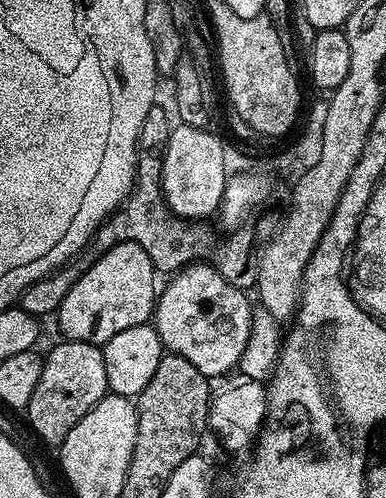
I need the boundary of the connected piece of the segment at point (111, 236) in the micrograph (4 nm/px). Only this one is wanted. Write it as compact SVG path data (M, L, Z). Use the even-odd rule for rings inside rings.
M156 105L145 113L145 121L141 121L141 129L137 137L137 159L135 161L135 183L127 195L127 200L114 211L110 219L104 221L95 230L95 238L91 240L89 249L84 249L78 255L68 258L58 271L33 281L24 289L17 303L23 310L36 317L54 316L59 310L61 301L65 301L65 293L77 285L77 281L88 271L113 245L118 243L136 243L149 253L156 272L178 273L184 267L194 264L204 258L203 254L211 247L211 231L203 221L191 222L178 219L167 208L163 196L163 158L167 148L167 136L173 119L162 105Z

